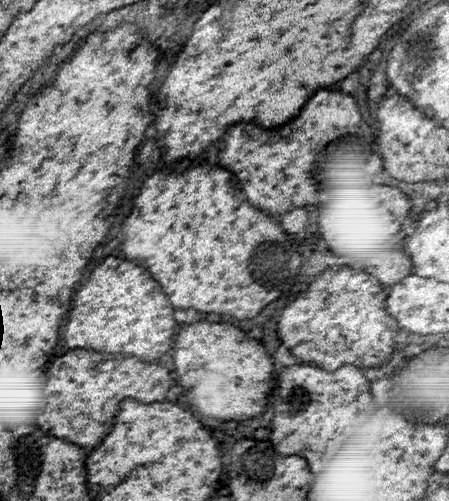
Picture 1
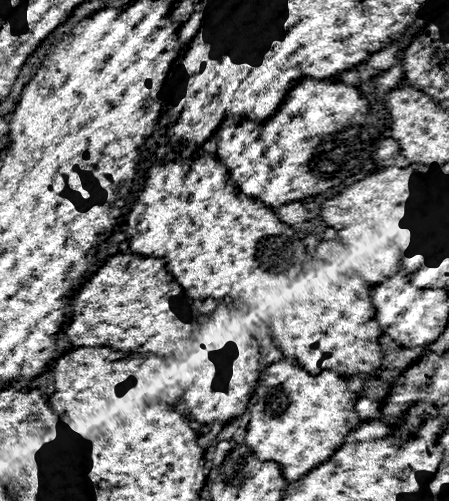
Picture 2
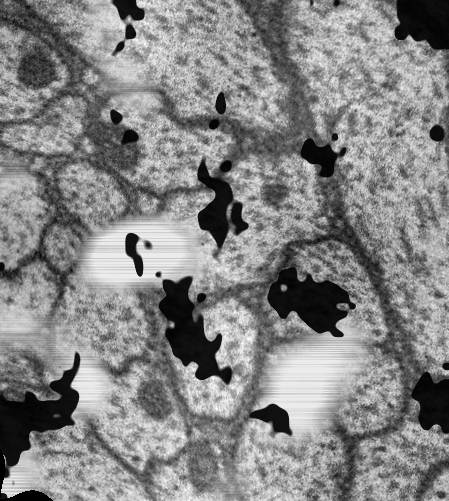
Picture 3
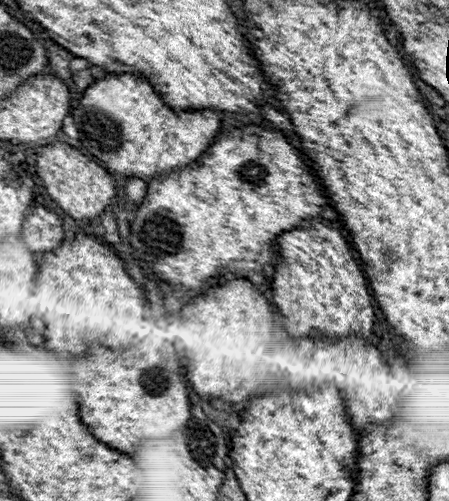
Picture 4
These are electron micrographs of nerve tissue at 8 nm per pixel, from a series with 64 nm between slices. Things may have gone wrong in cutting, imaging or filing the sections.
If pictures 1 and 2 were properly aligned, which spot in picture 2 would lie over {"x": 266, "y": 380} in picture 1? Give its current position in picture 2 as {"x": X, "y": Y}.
{"x": 249, "y": 384}

